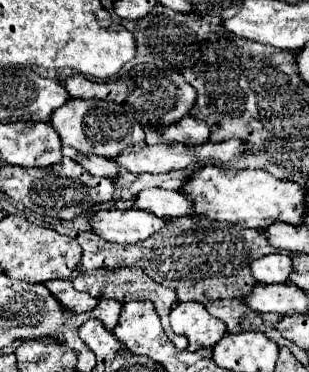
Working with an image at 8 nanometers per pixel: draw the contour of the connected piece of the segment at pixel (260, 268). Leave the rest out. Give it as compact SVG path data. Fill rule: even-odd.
M273 253L251 261L251 275L257 283L285 283L291 273L291 257Z

